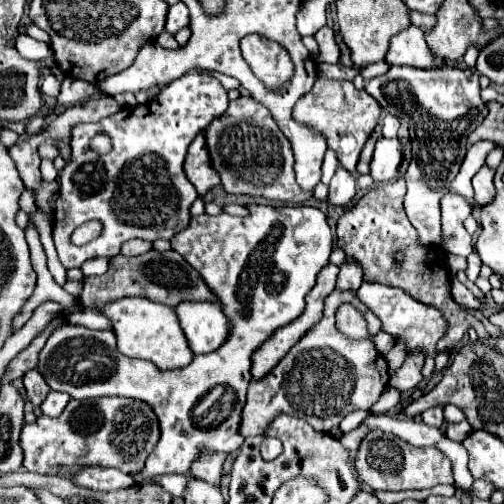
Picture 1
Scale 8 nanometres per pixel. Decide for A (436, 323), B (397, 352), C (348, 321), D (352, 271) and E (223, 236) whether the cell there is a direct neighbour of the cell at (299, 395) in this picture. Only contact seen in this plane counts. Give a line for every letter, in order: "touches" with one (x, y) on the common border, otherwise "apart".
A: touches (369, 310)
B: touches (386, 362)
C: touches (363, 318)
D: touches (344, 291)
E: touches (242, 412)

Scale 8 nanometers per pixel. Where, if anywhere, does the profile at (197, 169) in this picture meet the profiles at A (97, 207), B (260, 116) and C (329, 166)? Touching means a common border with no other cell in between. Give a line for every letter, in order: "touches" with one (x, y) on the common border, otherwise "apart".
A: touches (184, 165)
B: touches (211, 161)
C: apart

